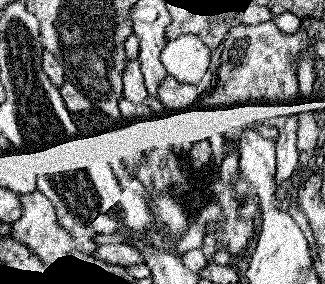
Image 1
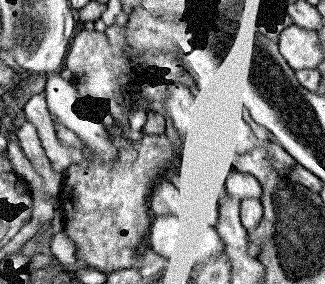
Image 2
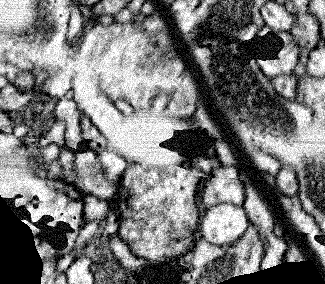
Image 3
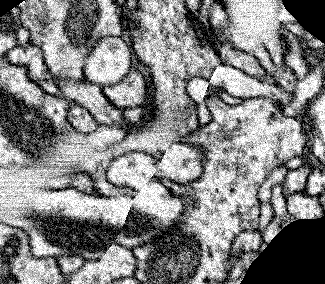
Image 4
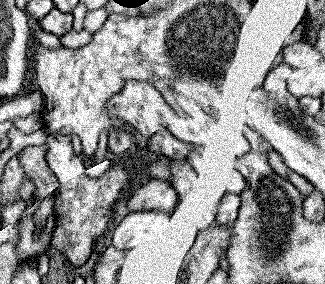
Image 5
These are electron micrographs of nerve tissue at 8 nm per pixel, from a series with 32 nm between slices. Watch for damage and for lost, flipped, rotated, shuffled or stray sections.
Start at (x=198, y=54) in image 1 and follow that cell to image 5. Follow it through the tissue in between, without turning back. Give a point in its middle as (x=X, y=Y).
(x=139, y=229)

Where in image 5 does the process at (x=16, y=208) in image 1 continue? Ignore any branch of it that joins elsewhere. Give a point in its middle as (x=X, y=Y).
(x=301, y=55)

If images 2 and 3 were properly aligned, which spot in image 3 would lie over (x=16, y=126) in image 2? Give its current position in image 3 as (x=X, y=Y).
(x=45, y=129)

